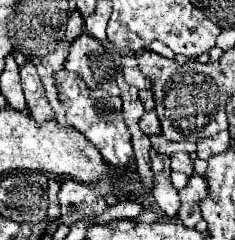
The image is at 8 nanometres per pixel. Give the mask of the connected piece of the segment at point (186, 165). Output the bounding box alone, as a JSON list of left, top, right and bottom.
[171,152,193,176]

